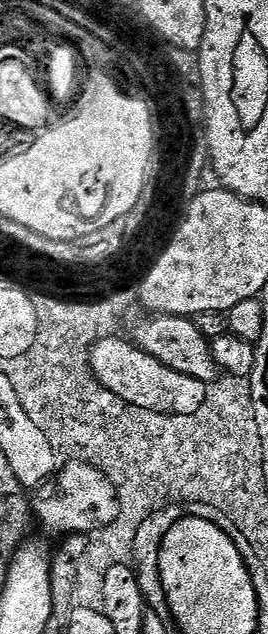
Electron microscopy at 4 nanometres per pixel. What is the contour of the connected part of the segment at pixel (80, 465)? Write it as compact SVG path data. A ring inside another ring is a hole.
M71 459L58 470L59 490L52 497L44 499L33 509L34 516L43 520L51 533L91 534L94 529L111 524L119 514L119 499L110 479L95 463L83 459Z

